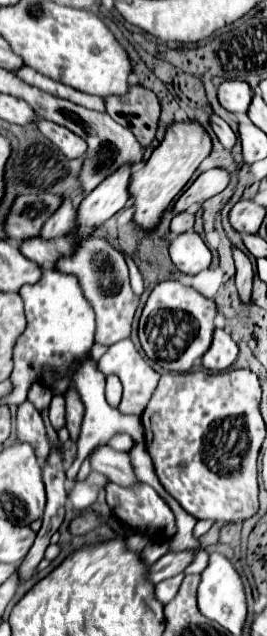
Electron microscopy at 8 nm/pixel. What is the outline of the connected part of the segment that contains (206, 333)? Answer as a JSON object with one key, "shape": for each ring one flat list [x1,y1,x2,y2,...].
{"shape":[[163,281,151,291,143,307,143,315,139,321,141,347,147,353,147,357,163,369,189,371,195,359,203,357,207,353,207,347,211,347,215,315,215,303,197,293,193,287,187,287,179,281]]}

